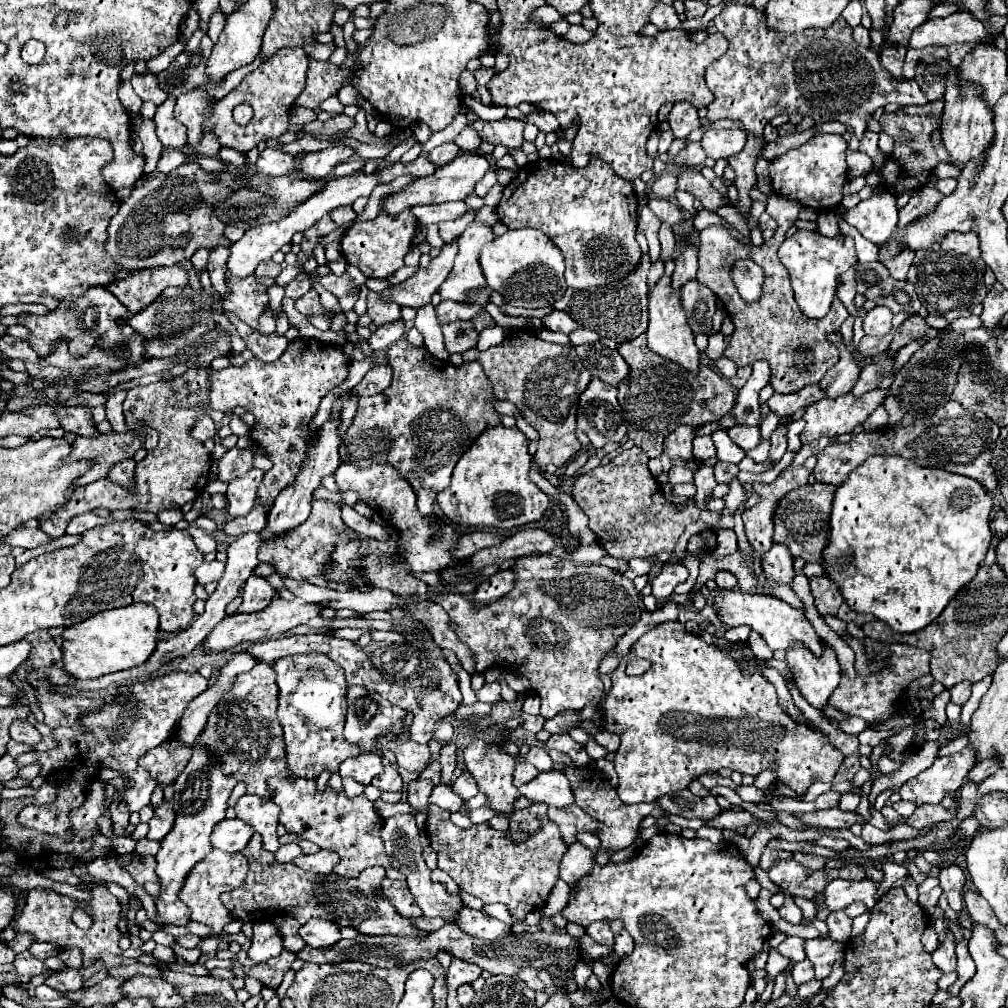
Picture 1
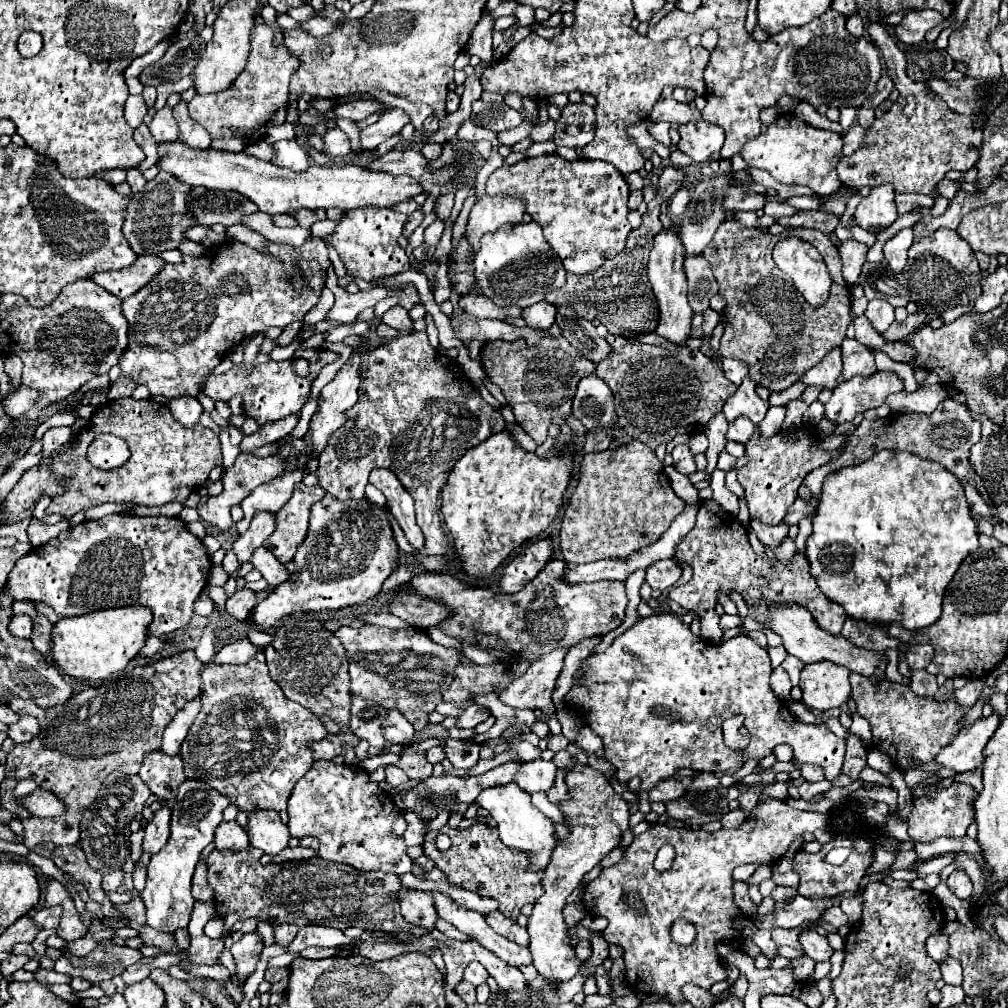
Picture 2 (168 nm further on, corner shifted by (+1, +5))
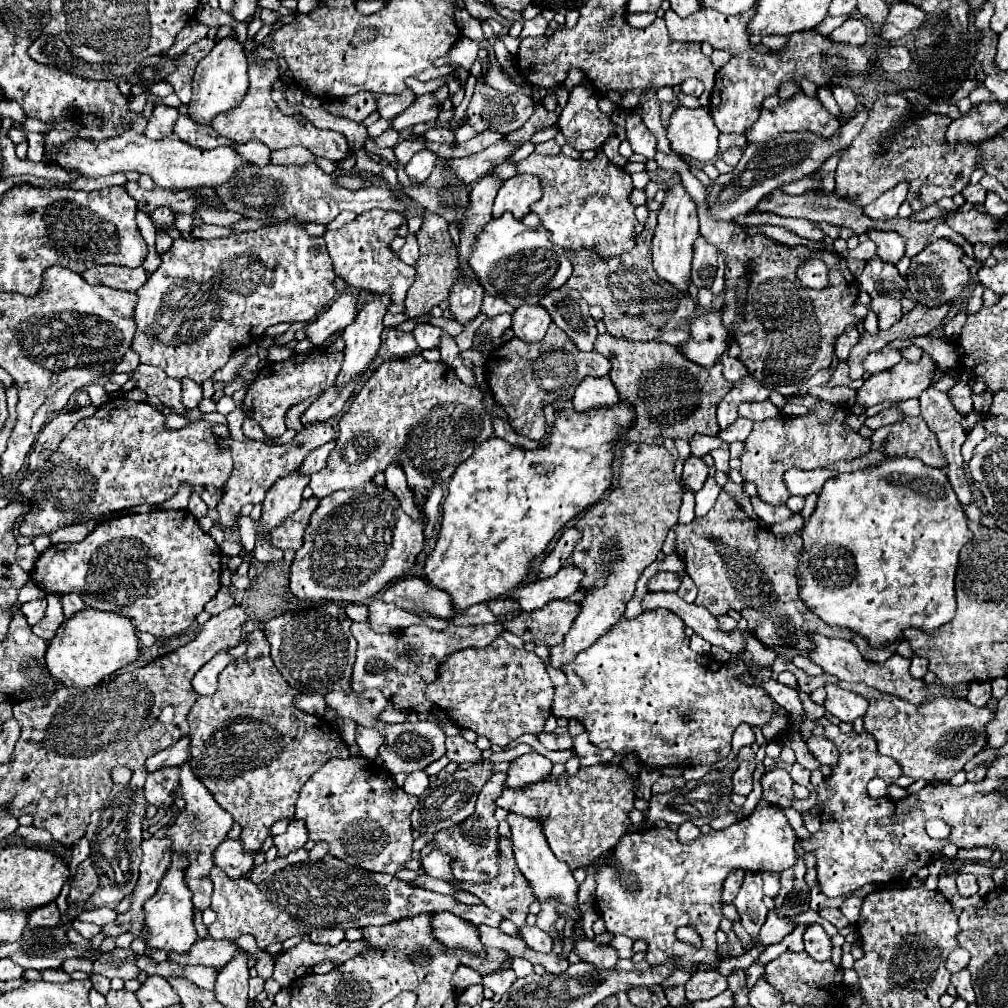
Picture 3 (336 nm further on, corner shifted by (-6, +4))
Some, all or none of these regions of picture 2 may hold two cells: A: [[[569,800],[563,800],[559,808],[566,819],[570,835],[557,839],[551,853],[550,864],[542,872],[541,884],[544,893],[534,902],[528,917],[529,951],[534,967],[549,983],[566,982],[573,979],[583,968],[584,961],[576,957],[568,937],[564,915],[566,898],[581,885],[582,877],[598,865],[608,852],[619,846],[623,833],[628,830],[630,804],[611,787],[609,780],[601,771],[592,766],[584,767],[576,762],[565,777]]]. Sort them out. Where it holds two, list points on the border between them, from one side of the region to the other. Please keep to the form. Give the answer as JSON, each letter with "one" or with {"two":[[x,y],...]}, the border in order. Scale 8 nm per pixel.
{"A":"one"}

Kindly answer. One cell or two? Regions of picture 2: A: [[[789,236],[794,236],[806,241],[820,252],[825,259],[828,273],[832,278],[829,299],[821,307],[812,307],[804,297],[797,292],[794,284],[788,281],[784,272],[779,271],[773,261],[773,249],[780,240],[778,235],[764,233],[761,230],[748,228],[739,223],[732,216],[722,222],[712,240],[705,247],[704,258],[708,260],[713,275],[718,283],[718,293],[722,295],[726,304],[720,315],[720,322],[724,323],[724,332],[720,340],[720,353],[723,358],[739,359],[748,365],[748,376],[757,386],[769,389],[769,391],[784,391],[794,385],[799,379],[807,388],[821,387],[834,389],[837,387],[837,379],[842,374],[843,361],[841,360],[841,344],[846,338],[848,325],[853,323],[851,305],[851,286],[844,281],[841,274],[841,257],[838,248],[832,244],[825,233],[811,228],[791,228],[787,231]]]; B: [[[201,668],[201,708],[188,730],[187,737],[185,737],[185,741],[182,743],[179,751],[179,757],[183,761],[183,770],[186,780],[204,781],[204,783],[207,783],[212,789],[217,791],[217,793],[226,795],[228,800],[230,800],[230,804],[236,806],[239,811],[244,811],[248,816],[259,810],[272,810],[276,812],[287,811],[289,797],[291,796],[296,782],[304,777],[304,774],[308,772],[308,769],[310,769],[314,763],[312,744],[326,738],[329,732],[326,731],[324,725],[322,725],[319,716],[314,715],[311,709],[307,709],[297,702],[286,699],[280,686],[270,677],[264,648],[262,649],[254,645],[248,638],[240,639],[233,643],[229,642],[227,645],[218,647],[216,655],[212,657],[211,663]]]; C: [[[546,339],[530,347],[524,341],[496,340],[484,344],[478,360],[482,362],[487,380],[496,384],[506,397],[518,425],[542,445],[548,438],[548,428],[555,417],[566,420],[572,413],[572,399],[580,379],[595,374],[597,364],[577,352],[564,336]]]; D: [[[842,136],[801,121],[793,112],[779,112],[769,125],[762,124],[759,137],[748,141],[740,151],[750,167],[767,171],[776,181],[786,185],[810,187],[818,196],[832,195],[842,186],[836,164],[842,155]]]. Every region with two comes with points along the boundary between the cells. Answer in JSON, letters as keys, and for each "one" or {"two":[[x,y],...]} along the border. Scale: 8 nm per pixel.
{"A":{"two":[[840,346],[836,345],[833,347],[801,379]]},"B":{"two":[[262,649],[250,660],[242,663],[215,664],[211,662]]},"C":"one","D":"one"}

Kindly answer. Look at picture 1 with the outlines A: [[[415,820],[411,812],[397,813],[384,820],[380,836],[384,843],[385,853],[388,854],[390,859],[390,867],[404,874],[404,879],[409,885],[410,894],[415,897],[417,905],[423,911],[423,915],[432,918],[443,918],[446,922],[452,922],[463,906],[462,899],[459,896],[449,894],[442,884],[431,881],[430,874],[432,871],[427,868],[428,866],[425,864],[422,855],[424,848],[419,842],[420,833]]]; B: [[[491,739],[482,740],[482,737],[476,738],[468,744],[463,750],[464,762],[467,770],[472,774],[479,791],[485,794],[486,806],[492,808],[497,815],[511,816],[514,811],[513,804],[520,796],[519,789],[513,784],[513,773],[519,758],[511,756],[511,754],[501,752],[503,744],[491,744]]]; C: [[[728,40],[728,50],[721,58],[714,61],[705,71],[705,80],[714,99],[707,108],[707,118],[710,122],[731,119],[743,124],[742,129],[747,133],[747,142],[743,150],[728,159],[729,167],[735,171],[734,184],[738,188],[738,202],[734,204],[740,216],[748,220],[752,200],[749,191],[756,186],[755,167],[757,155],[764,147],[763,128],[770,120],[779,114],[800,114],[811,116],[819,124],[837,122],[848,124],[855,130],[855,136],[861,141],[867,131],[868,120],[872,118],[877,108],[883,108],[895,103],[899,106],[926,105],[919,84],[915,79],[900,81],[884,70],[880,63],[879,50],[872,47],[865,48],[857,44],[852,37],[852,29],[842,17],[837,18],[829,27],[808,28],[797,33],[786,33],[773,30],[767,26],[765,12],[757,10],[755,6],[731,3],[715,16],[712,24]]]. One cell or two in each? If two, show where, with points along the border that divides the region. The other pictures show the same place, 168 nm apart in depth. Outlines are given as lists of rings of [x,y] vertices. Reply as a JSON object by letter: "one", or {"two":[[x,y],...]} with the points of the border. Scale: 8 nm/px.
{"A":"one","B":"one","C":"one"}

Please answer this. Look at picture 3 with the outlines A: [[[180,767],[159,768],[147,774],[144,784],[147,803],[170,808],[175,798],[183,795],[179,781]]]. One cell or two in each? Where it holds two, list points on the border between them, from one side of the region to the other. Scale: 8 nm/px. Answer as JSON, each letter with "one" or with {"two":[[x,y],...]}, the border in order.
{"A":"one"}

